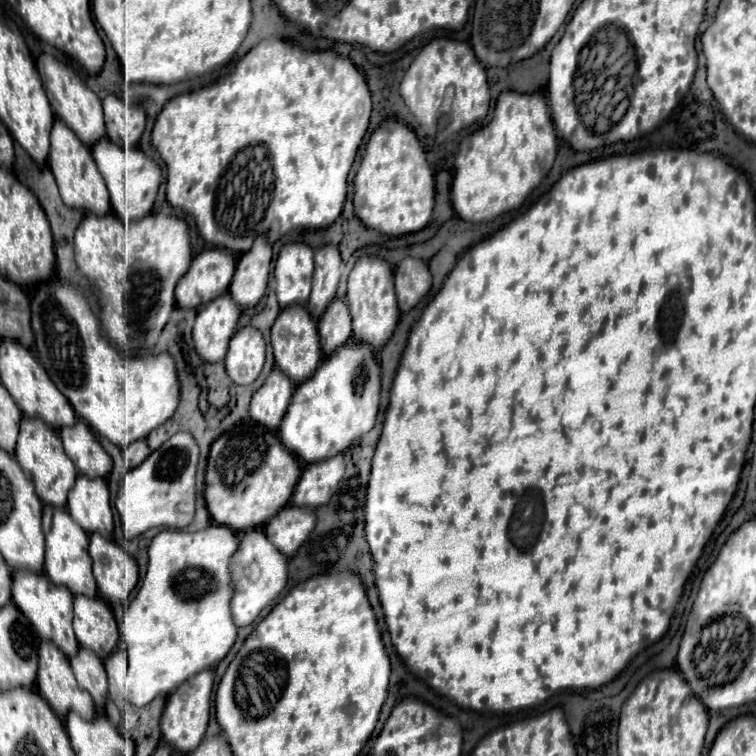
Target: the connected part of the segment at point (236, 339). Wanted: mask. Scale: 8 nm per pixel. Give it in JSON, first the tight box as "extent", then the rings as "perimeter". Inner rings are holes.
{"extent":[226,325,266,385],"perimeter":[[[246,325],[230,341],[226,353],[226,373],[238,385],[250,385],[262,371],[266,343],[262,333]]]}

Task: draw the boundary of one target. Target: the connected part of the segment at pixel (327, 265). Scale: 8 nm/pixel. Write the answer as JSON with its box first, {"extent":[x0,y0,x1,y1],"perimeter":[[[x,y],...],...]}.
{"extent":[306,245,340,319],"perimeter":[[[322,245],[314,251],[314,281],[312,295],[306,303],[314,319],[318,319],[326,305],[336,297],[336,287],[340,281],[340,253],[334,245]]]}

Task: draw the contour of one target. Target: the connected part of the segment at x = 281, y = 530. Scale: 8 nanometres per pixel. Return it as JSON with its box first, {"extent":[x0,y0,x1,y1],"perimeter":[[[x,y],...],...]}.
{"extent":[264,505,316,557],"perimeter":[[[286,505],[268,521],[264,533],[282,555],[292,557],[314,529],[314,523],[316,515],[312,509]]]}

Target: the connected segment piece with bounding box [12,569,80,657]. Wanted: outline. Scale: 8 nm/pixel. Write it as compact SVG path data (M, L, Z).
M20 569L20 571L12 573L12 599L42 639L54 641L66 657L72 657L78 651L80 645L78 645L74 629L72 629L74 595L72 595L72 591L68 591L68 587L54 585L46 573L34 573L34 571Z

